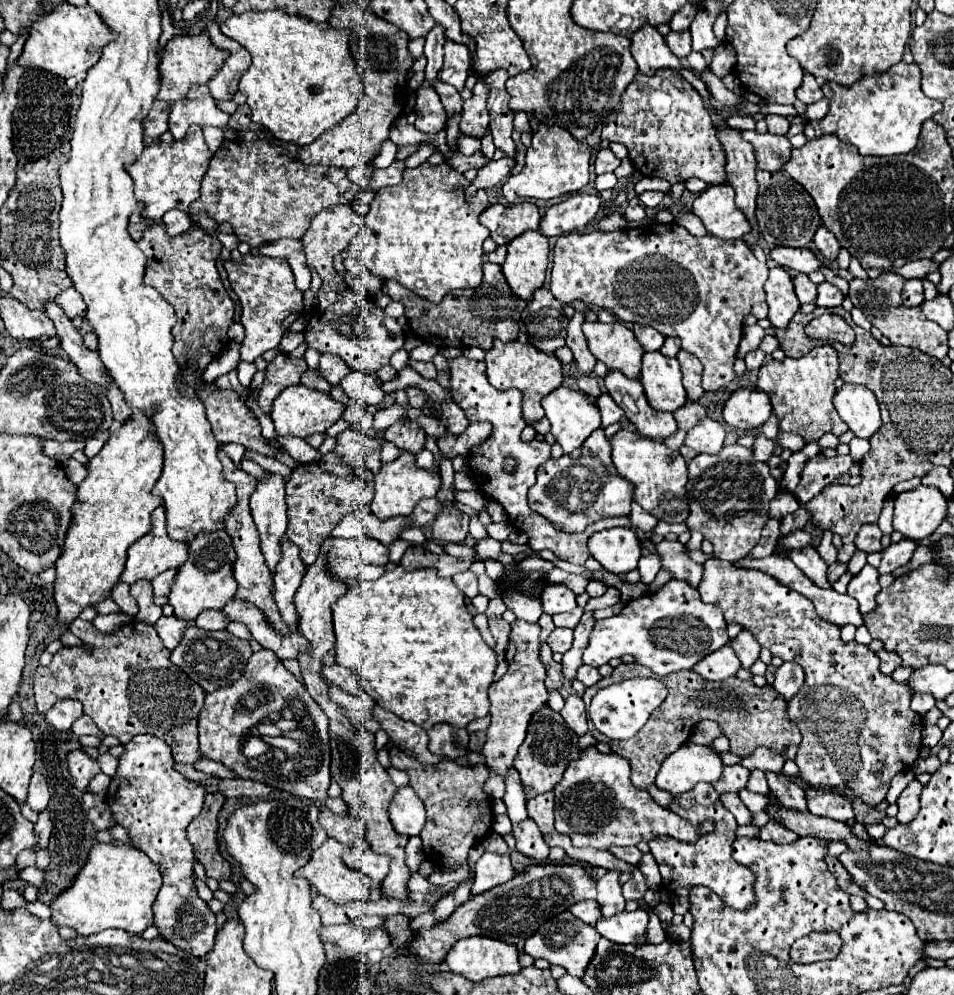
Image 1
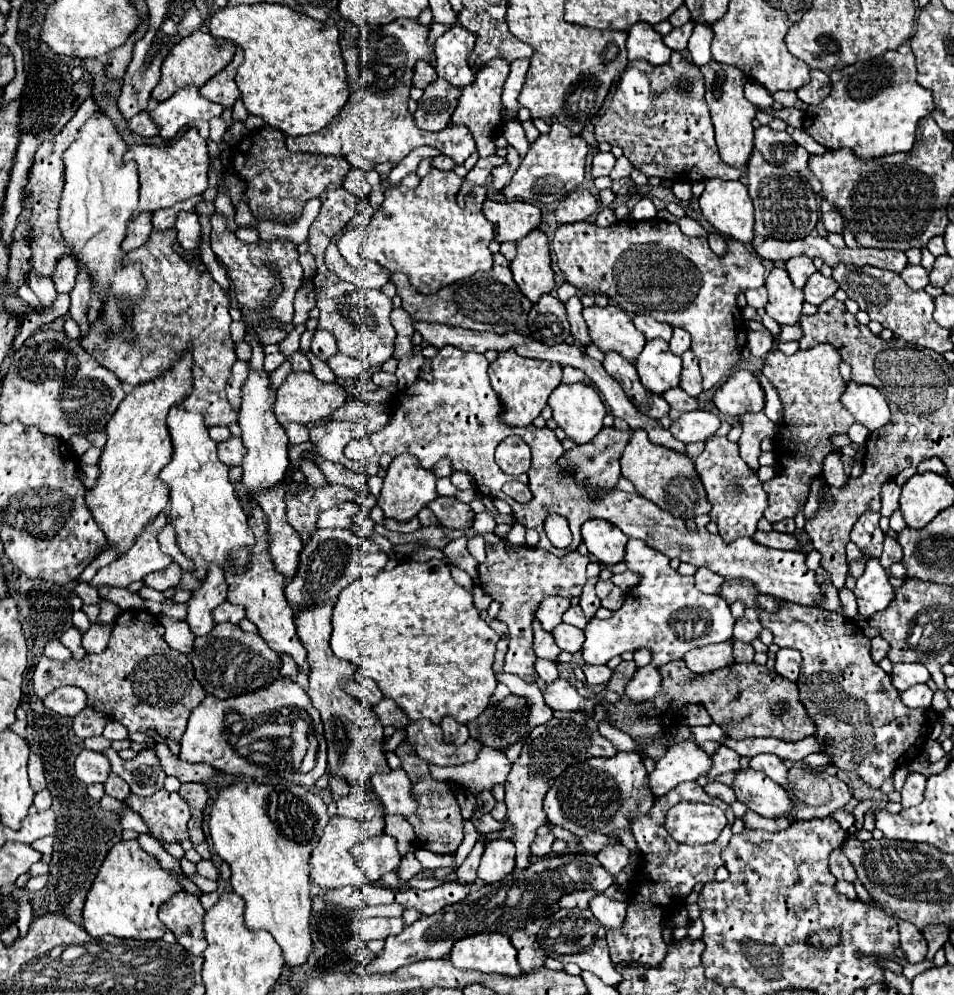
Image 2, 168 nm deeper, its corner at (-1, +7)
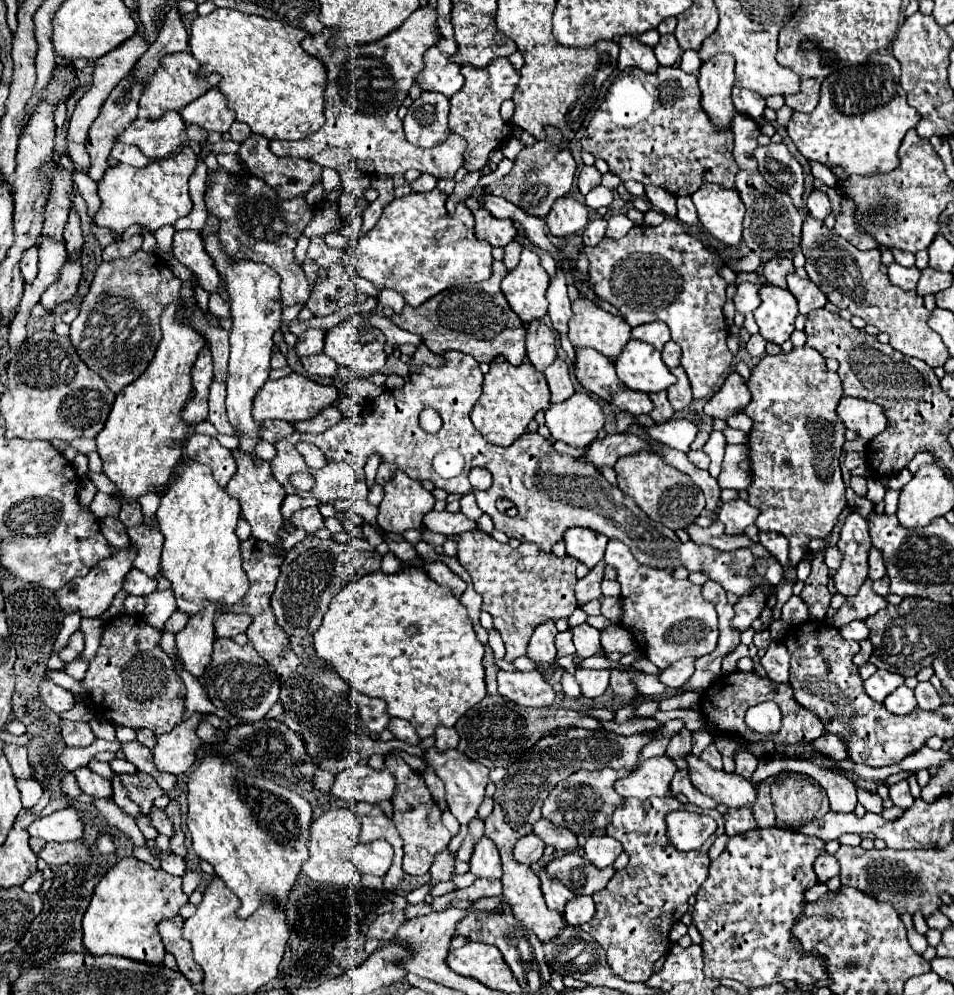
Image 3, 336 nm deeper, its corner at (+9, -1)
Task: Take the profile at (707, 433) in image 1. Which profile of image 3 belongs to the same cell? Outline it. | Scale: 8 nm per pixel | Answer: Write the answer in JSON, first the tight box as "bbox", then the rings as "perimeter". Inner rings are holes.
{"bbox":[645,419,697,453],"perimeter":[[[669,419],[665,423],[645,427],[645,433],[653,441],[659,441],[659,443],[663,443],[667,447],[673,447],[673,449],[679,449],[679,451],[687,453],[691,441],[697,435],[697,427],[687,419]]]}

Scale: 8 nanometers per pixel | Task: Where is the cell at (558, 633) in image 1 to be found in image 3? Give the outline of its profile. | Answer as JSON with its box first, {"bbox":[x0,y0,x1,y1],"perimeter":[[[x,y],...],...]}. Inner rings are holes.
{"bbox":[555,631,575,657],"perimeter":[[[563,631],[555,637],[555,647],[557,647],[557,657],[565,657],[565,655],[573,655],[575,653],[575,645],[571,641],[571,631]]]}

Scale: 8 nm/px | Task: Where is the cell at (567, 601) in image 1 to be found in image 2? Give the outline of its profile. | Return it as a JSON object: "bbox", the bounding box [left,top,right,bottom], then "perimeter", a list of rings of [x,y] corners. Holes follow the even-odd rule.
{"bbox":[537,595,571,631],"perimeter":[[[549,595],[539,603],[537,617],[541,621],[541,627],[545,631],[553,631],[561,623],[561,615],[569,609],[571,599],[569,597],[559,597],[559,595]]]}

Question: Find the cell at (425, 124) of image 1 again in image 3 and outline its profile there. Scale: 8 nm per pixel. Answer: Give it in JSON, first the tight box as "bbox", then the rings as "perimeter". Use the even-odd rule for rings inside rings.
{"bbox":[403,93,449,147],"perimeter":[[[421,93],[403,119],[407,141],[417,147],[435,147],[449,137],[449,99],[437,93]]]}

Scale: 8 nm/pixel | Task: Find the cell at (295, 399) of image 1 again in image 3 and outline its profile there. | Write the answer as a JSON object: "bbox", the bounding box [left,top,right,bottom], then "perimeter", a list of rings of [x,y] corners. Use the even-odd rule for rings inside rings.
{"bbox":[253,373,337,423],"perimeter":[[[291,373],[283,379],[277,379],[277,381],[269,379],[257,391],[257,395],[253,399],[253,417],[257,421],[265,421],[265,419],[283,419],[289,423],[305,421],[305,419],[317,415],[327,405],[333,405],[335,399],[337,399],[335,385],[321,385],[321,383],[315,383],[315,381],[311,381],[299,373]]]}

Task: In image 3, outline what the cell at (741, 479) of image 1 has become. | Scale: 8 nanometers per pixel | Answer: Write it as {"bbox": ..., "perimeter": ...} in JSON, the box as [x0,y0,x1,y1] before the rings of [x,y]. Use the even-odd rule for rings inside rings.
{"bbox":[719,499,759,535],"perimeter":[[[735,499],[735,501],[723,503],[719,511],[719,521],[725,525],[727,535],[739,535],[747,525],[755,523],[757,515],[759,515],[757,507],[751,507],[747,501]]]}

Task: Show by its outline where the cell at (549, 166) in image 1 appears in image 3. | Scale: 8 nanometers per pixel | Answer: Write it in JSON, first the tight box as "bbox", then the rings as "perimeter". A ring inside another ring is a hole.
{"bbox":[501,127,575,217],"perimeter":[[[555,127],[545,129],[547,139],[537,141],[531,147],[523,147],[521,153],[515,159],[515,167],[509,175],[505,175],[501,181],[505,189],[501,191],[501,197],[511,201],[513,205],[521,207],[525,213],[533,217],[545,217],[557,197],[563,197],[569,193],[575,177],[575,159],[569,149],[559,149],[561,143],[561,131]]]}

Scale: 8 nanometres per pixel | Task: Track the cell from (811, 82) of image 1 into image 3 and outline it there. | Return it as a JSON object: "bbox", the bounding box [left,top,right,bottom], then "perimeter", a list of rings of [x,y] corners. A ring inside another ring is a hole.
{"bbox":[785,79,819,113],"perimeter":[[[803,79],[801,91],[795,95],[785,95],[785,105],[789,105],[793,111],[811,113],[819,103],[819,81],[817,79]]]}

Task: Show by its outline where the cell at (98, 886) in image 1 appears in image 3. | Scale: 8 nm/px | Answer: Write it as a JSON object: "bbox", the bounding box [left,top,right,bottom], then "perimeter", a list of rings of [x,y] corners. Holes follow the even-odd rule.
{"bbox":[83,857,189,965],"perimeter":[[[135,857],[121,859],[95,887],[83,917],[83,945],[91,955],[117,955],[149,965],[163,965],[165,947],[157,925],[163,919],[175,917],[187,901],[189,897],[181,889],[181,877],[153,869]]]}

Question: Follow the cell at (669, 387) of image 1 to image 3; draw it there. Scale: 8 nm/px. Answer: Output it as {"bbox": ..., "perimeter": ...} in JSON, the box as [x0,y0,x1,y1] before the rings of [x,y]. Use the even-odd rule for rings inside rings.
{"bbox":[615,339,673,393],"perimeter":[[[631,339],[617,355],[615,369],[621,383],[633,391],[655,393],[673,383],[673,375],[661,361],[661,353],[653,345],[637,339]]]}

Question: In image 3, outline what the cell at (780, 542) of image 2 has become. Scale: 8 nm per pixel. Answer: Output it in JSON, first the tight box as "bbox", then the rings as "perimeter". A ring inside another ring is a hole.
{"bbox":[685,521,751,551],"perimeter":[[[713,521],[709,527],[699,527],[699,525],[689,525],[685,527],[689,533],[689,539],[697,545],[711,545],[721,551],[731,551],[731,549],[741,549],[749,547],[751,539],[745,535],[725,535],[725,527],[721,521]]]}

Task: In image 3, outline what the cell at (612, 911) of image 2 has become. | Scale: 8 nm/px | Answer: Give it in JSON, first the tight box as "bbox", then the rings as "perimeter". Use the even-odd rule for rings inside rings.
{"bbox":[563,897,595,925],"perimeter":[[[575,897],[571,899],[567,905],[565,905],[565,911],[563,911],[563,917],[569,925],[581,925],[581,923],[589,923],[589,919],[593,917],[593,911],[595,911],[595,903],[591,897]]]}

